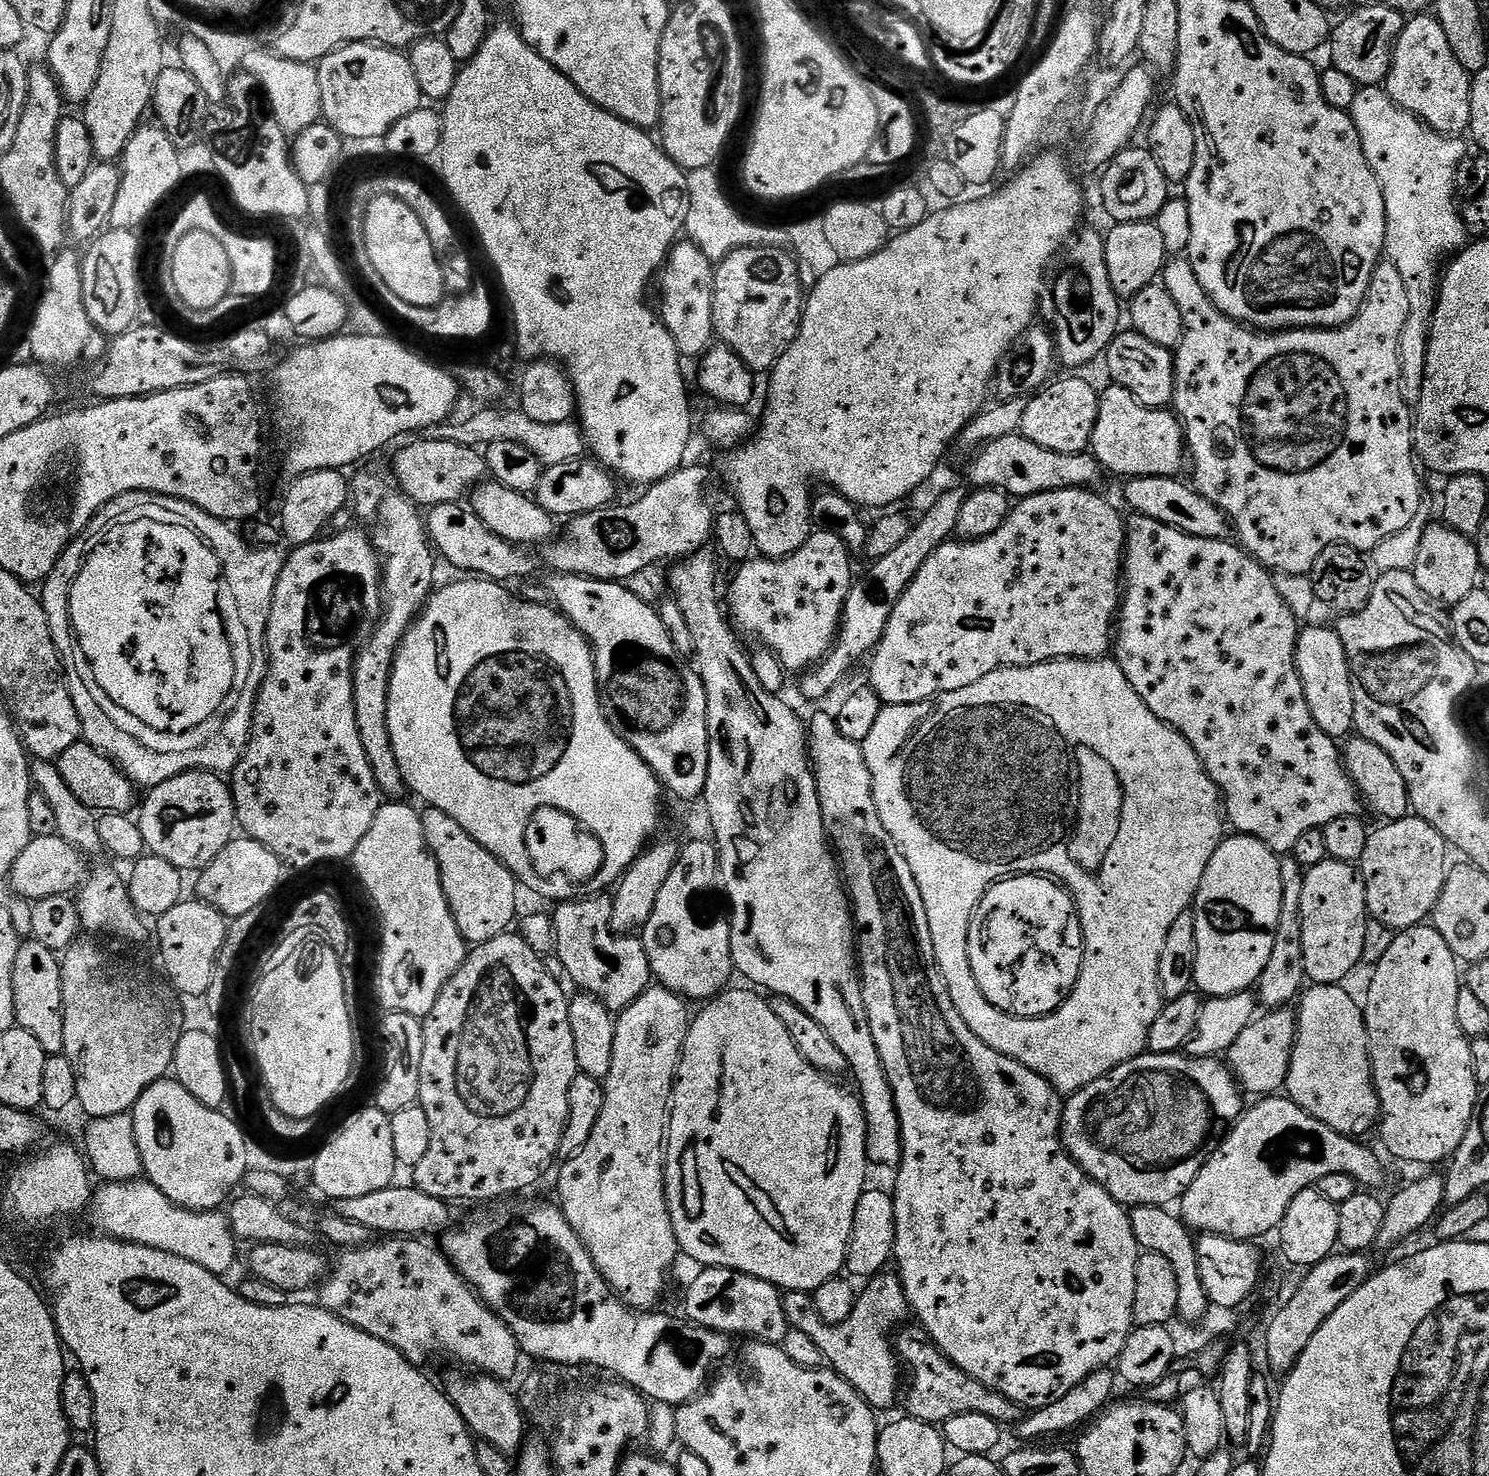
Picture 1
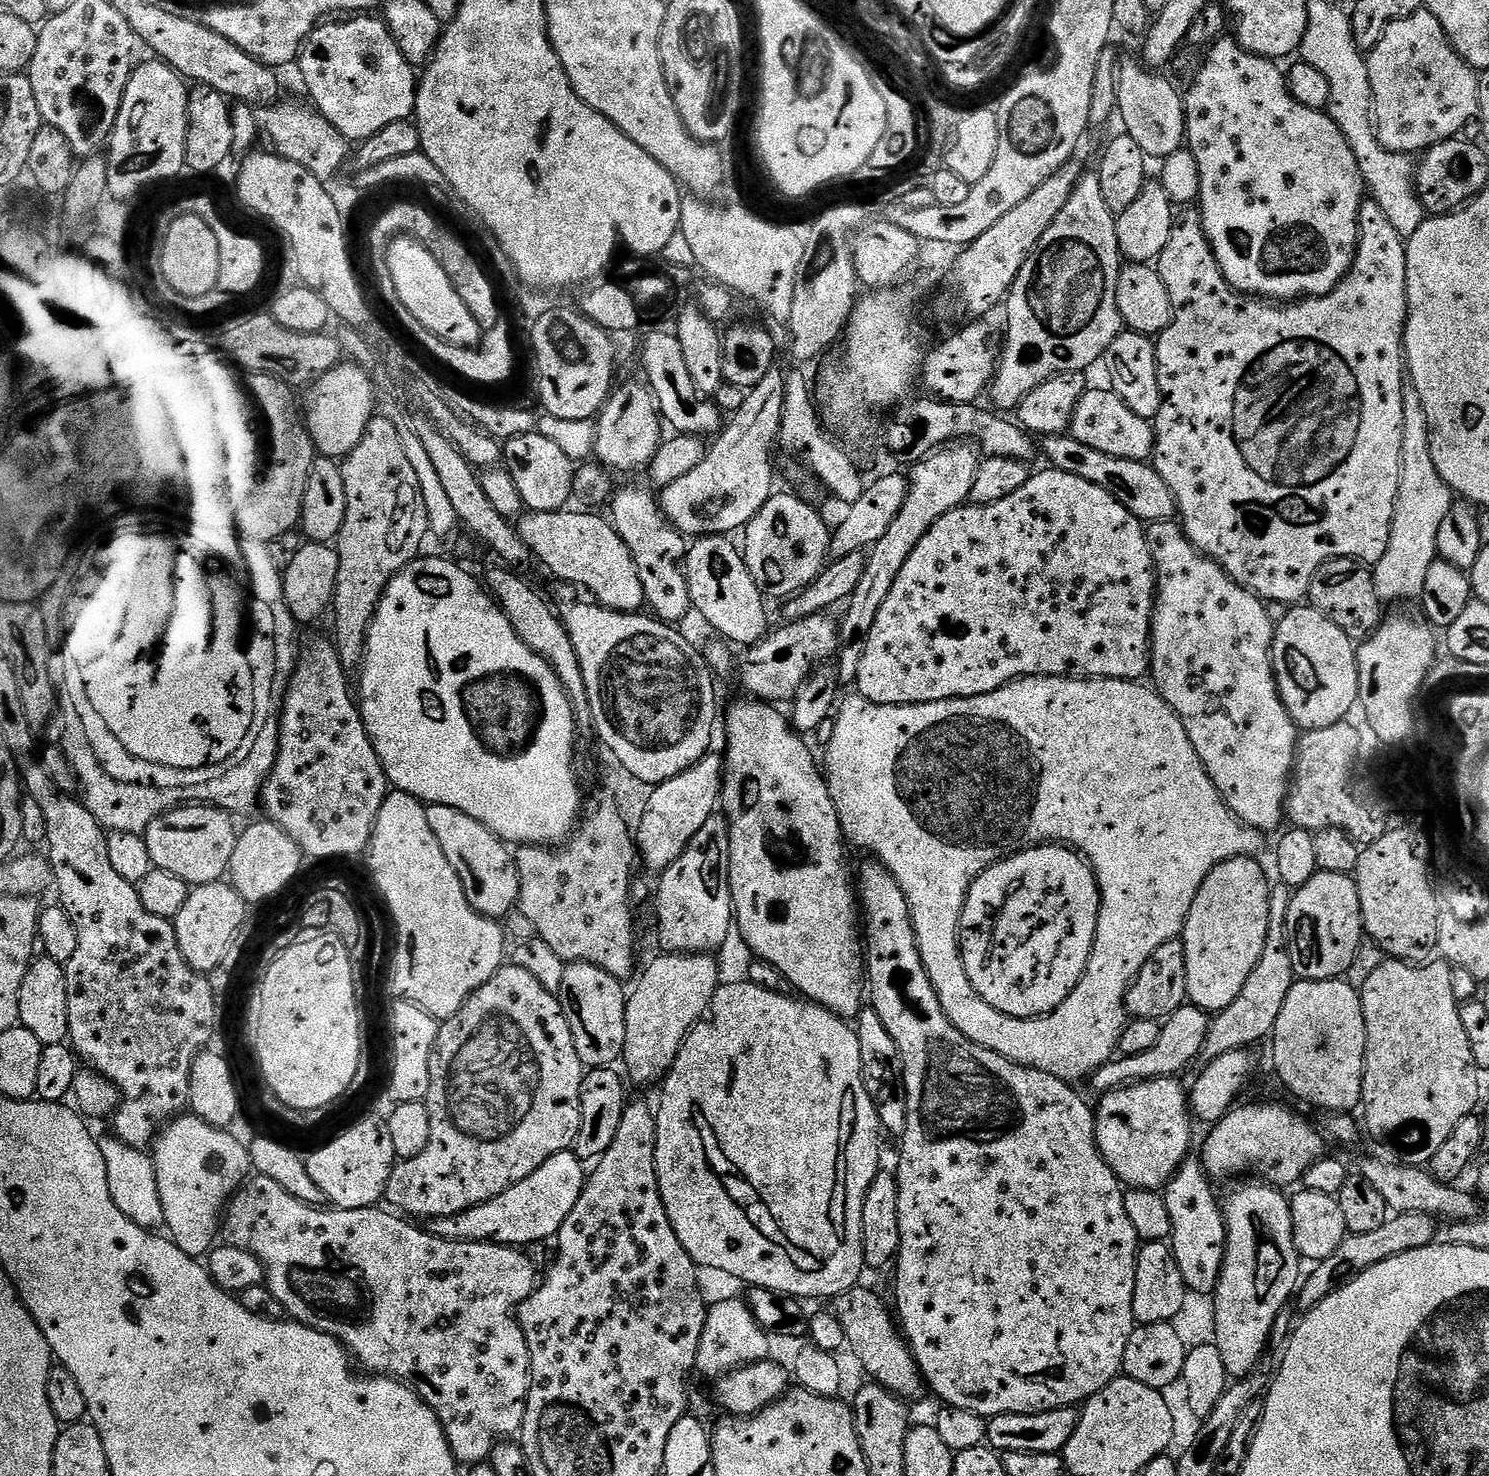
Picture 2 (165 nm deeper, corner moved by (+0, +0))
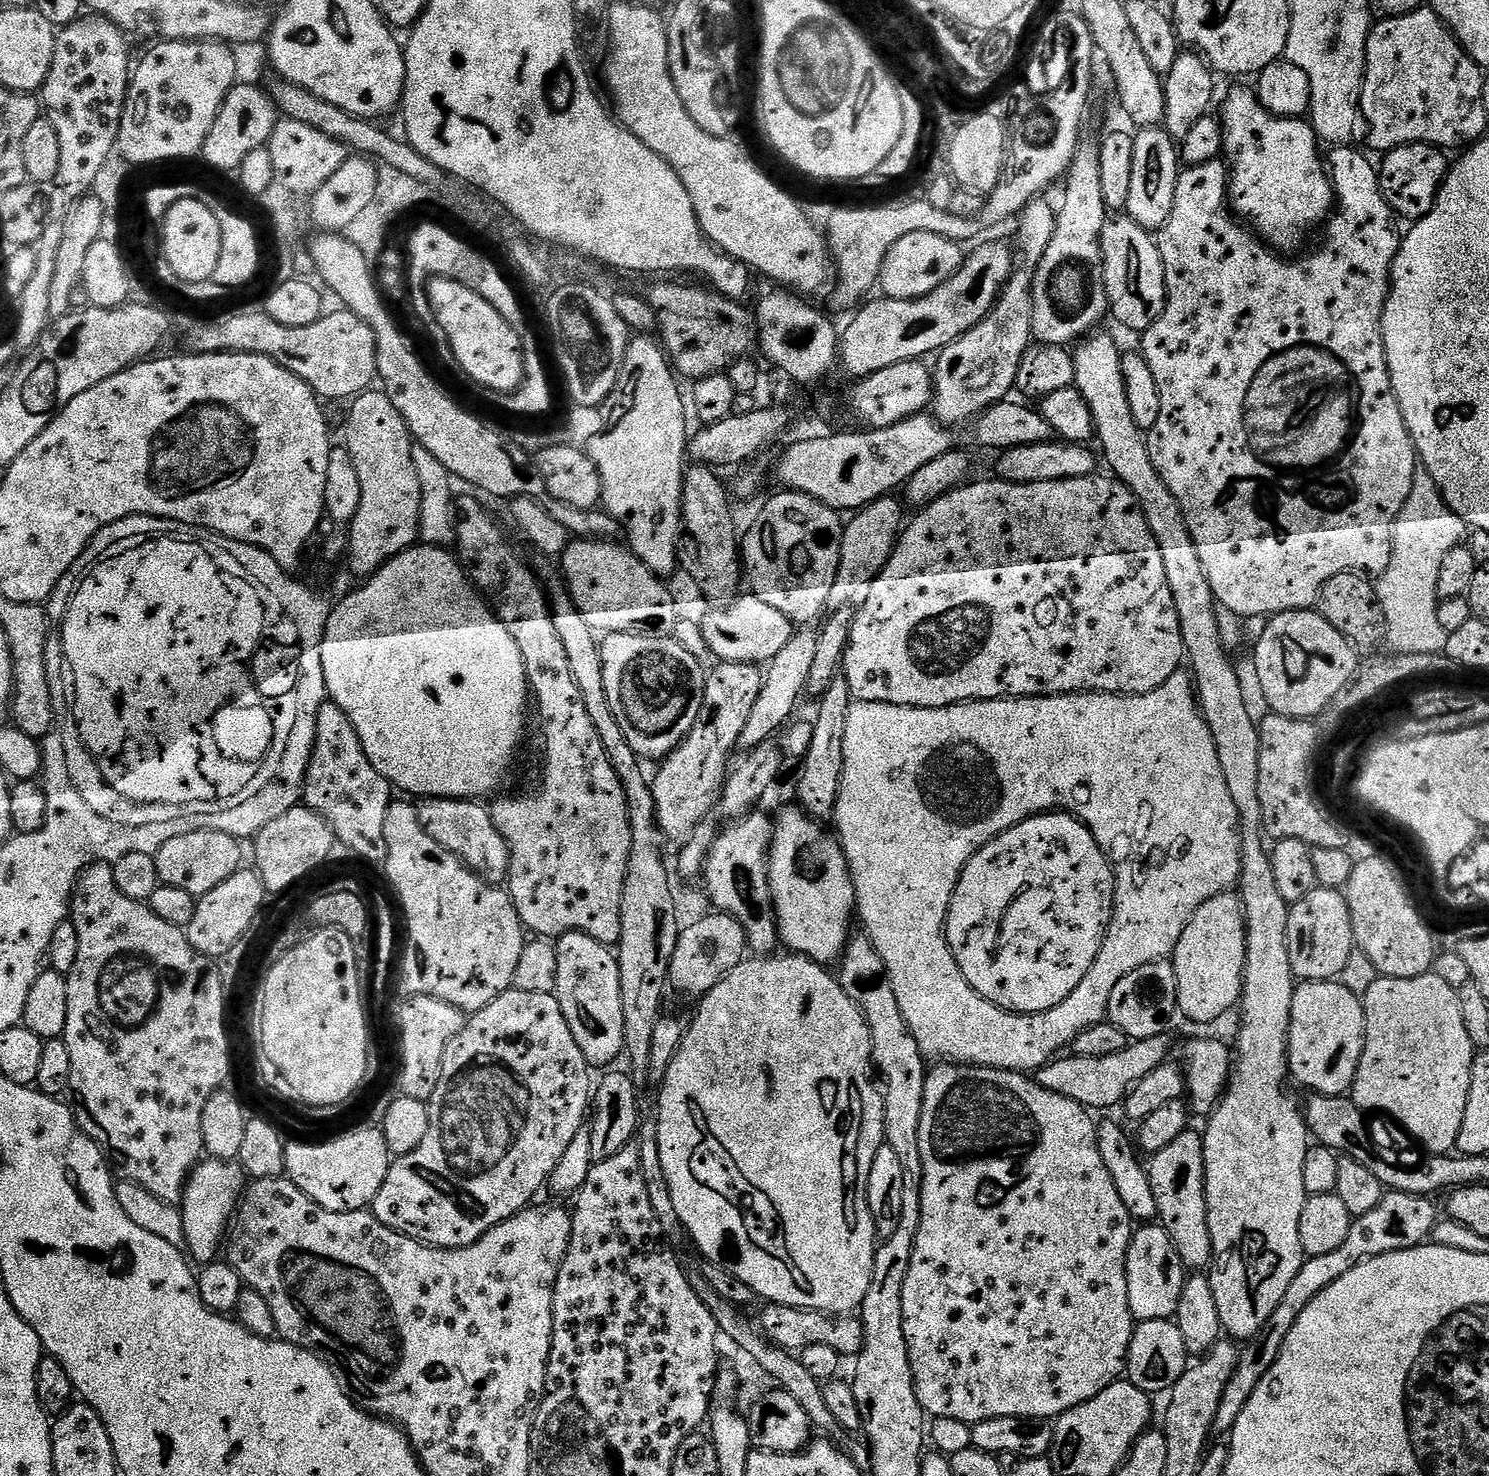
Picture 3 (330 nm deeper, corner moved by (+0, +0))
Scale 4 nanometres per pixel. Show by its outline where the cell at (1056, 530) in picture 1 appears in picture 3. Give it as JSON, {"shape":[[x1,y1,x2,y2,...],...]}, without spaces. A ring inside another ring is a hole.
{"shape":[[1093,474,1082,478,1034,482,1033,484,1011,484,1008,480,999,478,980,480,977,484,965,483,963,486,957,486,944,496,938,497,932,504,919,509,913,515,916,517,909,524,907,521,906,527,899,533,896,547,892,549,891,558,886,562,884,569,878,573,876,579,868,585,867,592,864,593,856,608,852,633,848,639,842,661,842,675,850,686,853,701,882,702,883,704,914,706,915,708,945,708,951,704,966,704,969,700,1003,700,1022,696,1065,696,1071,692,1113,692,1116,696,1145,696,1150,694,1150,690,1158,690,1158,686,1162,686,1162,682,1169,680,1175,672,1181,671,1186,660,1184,643,1182,642,1182,626,1178,622,1174,594,1170,594,1170,582,1166,582,1166,566,1162,566,1162,550,1158,550,1158,546,1154,542,1154,534,1150,534,1150,526,1130,489,1111,475,1100,475]]}

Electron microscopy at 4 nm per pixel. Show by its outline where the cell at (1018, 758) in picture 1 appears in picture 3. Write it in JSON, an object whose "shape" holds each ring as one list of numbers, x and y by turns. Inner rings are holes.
{"shape":[[1184,670,1175,672,1169,680,1162,682,1162,686,1158,686,1158,690,1150,690,1150,694,1145,696,1116,696,1113,692,1071,692,1065,696,969,700,966,704,951,704,945,708,915,708,882,702,855,701,848,705,844,769,836,799,835,820,835,831,838,833,840,846,844,849,844,857,856,891,855,915,859,923,860,920,864,923,863,935,868,936,878,954,882,954,890,986,894,986,894,998,898,998,898,1010,902,1010,902,1018,906,1018,910,1034,914,1034,914,1038,920,1043,922,1054,932,1062,967,1064,977,1068,1001,1068,1007,1072,1025,1074,1035,1073,1057,1054,1063,1053,1082,1030,1101,1023,1107,1017,1110,994,1114,994,1114,986,1118,986,1118,982,1122,982,1126,974,1134,974,1138,966,1169,959,1178,946,1178,938,1182,938,1182,930,1186,930,1198,906,1210,902,1210,898,1218,894,1235,889,1240,879,1240,815,1234,806,1234,798,1230,798,1230,790,1226,790,1226,778,1222,778,1218,750,1214,746,1214,738,1210,734,1208,724,1200,713,1193,677],[1057,810,1063,810,1086,824,1102,851,1118,861,1114,868,1116,905,1112,911,1108,933,1102,942,1102,950,1098,950,1098,958,1094,958,1094,966,1086,970,1086,978,1078,982,1074,994,1070,994,1066,1002,1058,1002,1058,1006,1045,1012,1007,1012,1005,1008,1000,1008,978,995,968,985,966,978,962,978,962,970,950,950,948,937,944,934,944,925,948,922,948,907,962,870,970,862,970,858,978,854,978,850,982,850,993,838,1018,826,1029,816]]}

